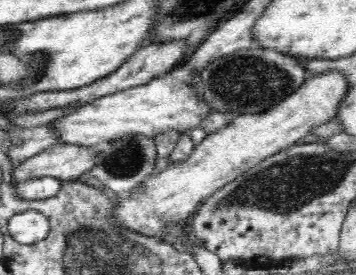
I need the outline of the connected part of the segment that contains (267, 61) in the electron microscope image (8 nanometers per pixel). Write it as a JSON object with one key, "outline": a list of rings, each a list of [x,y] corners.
{"outline":[[[255,46],[253,49],[237,50],[211,62],[200,72],[199,82],[203,86],[204,99],[209,101],[217,115],[226,110],[242,115],[271,109],[274,104],[297,90],[308,76],[306,68],[303,68],[297,57]]]}

